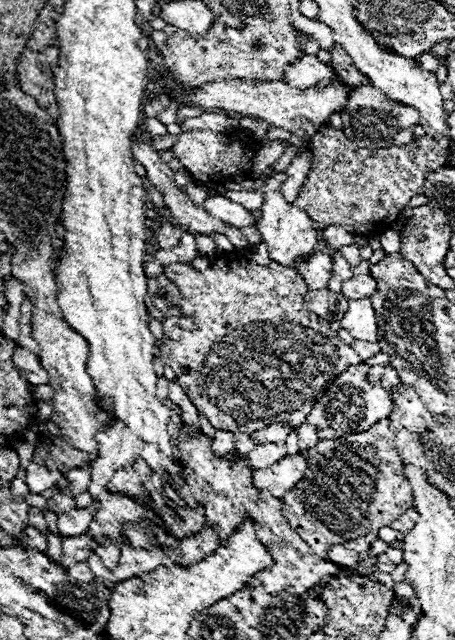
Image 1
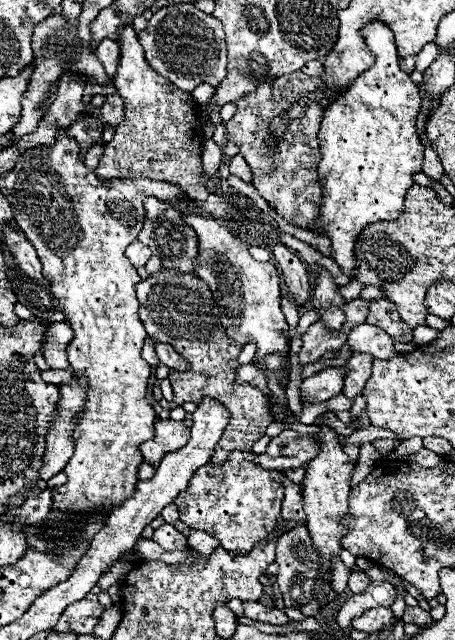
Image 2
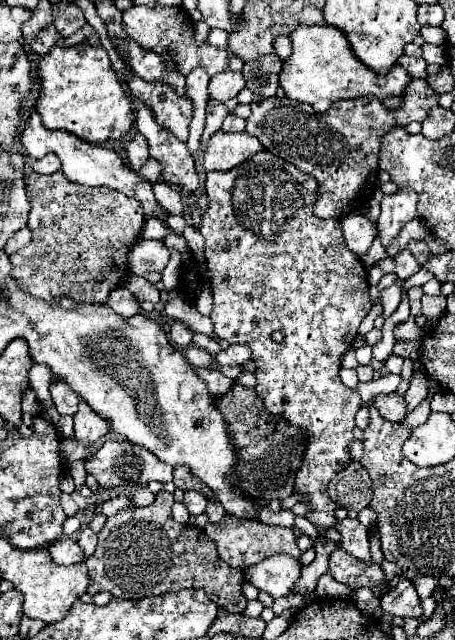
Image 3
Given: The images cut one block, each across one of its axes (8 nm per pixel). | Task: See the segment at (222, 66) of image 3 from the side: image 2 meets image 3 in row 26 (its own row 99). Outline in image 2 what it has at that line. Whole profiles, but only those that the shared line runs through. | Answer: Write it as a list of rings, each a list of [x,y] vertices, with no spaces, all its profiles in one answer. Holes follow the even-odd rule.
[[[124,28],[118,44],[122,54],[118,74],[112,80],[116,82],[118,94],[124,100],[126,118],[120,126],[116,126],[114,138],[104,144],[104,154],[96,168],[96,176],[100,180],[152,178],[174,182],[182,186],[192,200],[206,200],[208,192],[200,176],[204,134],[198,132],[198,104],[190,92],[174,88],[170,82],[166,82],[166,78],[148,66],[134,28]]]

